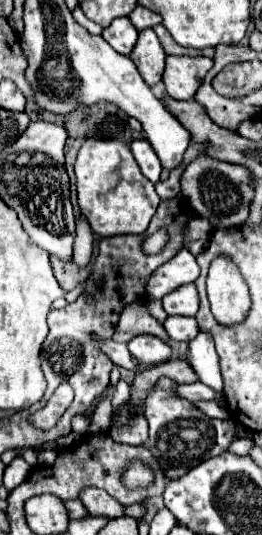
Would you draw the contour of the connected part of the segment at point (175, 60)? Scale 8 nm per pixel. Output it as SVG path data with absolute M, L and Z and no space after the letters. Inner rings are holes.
M168 56L164 70L166 92L174 100L194 98L206 72L212 68L212 60L198 56Z

